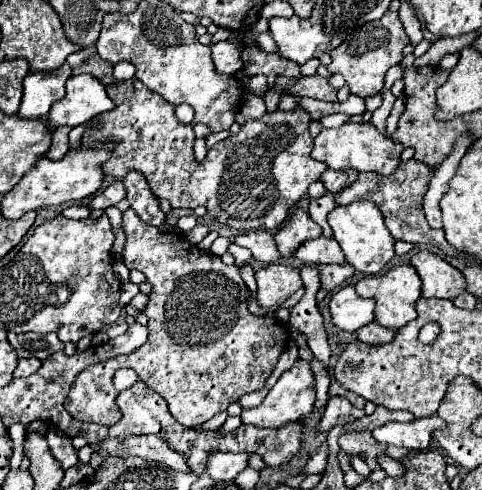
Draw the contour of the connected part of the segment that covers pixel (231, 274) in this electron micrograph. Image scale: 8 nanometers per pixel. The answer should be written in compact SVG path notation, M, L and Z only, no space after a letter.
M132 208L122 212L122 230L126 232L124 246L124 264L130 270L140 270L152 284L150 302L146 306L148 316L148 340L142 348L128 356L116 356L112 360L88 366L82 370L78 380L72 384L72 390L64 402L68 414L82 422L94 422L102 426L114 426L122 412L116 402L112 402L112 378L120 368L136 370L138 378L158 392L170 408L170 414L186 428L200 426L208 422L214 414L228 408L230 402L236 402L240 396L260 390L268 376L272 374L280 354L290 342L288 328L274 318L258 318L248 312L248 286L240 278L236 266L226 266L220 256L212 252L202 252L196 244L190 244L182 234L162 232L150 224L144 224Z

